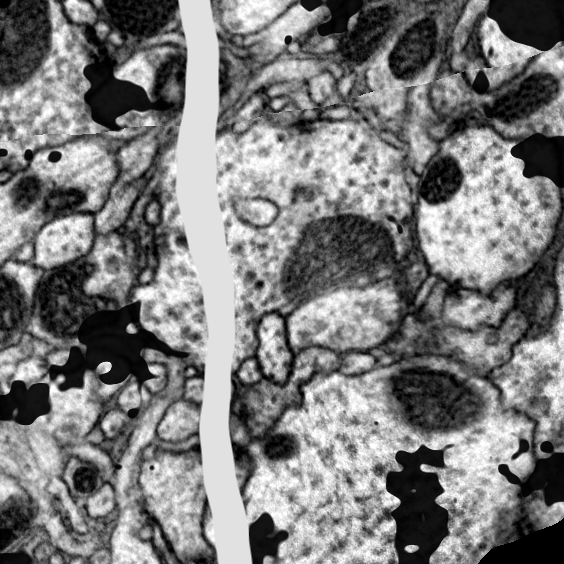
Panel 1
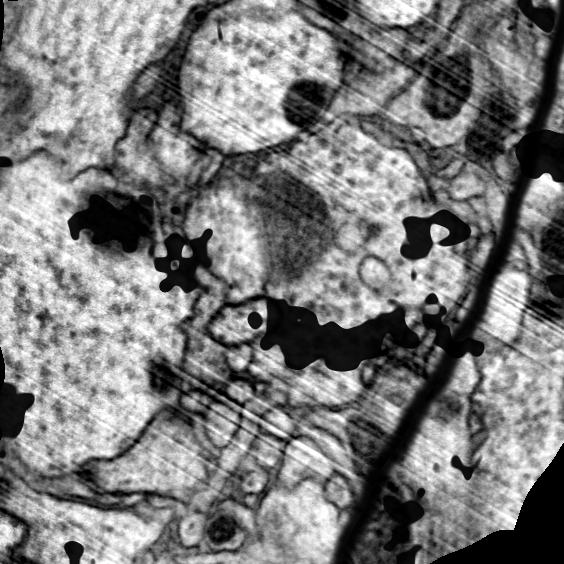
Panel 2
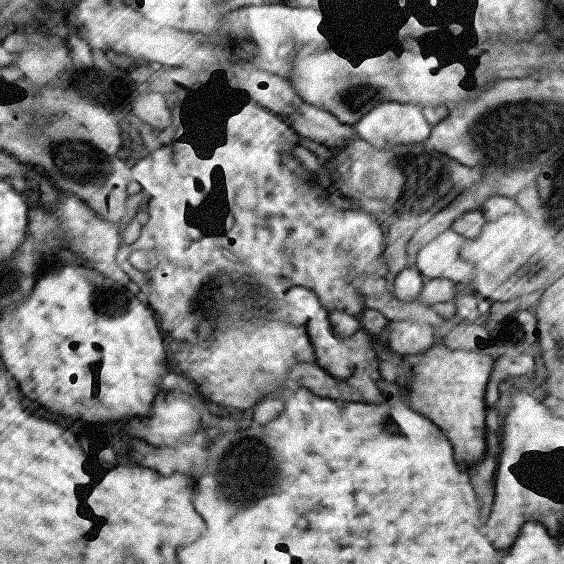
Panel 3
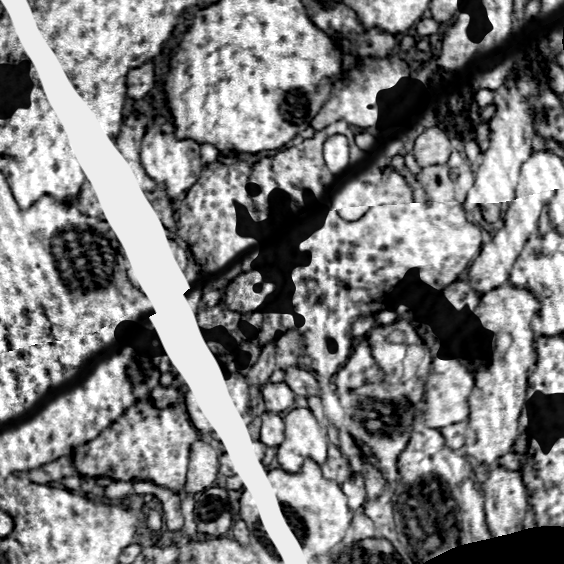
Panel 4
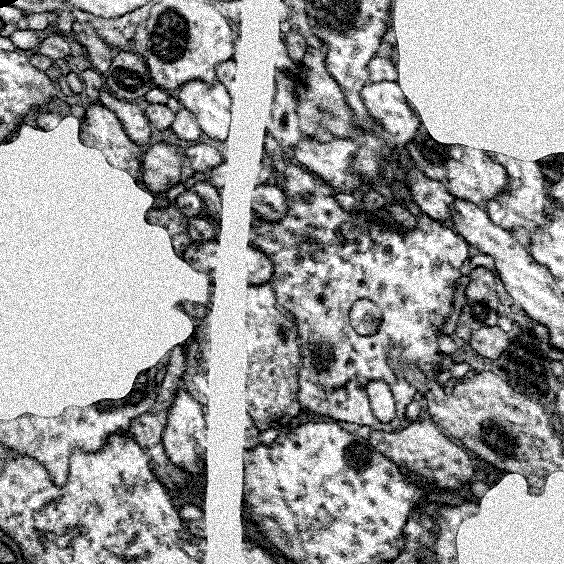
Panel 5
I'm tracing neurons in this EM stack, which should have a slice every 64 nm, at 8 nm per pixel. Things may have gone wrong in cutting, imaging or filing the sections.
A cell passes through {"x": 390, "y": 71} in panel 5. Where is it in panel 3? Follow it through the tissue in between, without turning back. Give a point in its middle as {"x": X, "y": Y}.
{"x": 433, "y": 115}

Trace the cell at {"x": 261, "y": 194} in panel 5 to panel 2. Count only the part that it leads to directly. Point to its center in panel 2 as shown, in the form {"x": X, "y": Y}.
{"x": 275, "y": 394}

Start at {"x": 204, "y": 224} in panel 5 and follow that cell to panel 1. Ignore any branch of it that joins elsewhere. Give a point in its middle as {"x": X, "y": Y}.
{"x": 250, "y": 371}

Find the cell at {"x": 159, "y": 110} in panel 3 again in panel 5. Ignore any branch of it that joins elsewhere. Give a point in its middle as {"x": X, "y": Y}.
{"x": 492, "y": 340}

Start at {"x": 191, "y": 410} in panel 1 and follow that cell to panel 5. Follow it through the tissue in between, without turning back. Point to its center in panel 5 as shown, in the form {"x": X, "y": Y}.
{"x": 163, "y": 166}

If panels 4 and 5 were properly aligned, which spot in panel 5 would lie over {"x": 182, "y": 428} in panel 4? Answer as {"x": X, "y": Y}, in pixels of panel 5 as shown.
{"x": 130, "y": 161}

